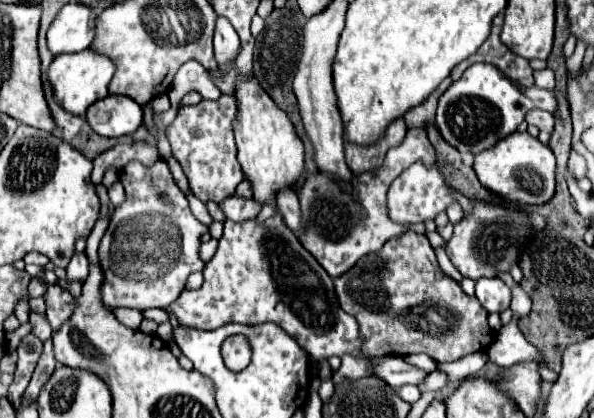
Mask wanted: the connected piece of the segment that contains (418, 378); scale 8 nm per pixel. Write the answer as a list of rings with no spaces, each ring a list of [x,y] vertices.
[[[387,355],[387,357],[377,357],[373,361],[377,361],[373,375],[387,381],[393,389],[399,389],[403,385],[421,385],[425,381],[425,377],[429,375],[427,371],[423,371],[415,365],[409,365],[403,357]]]

